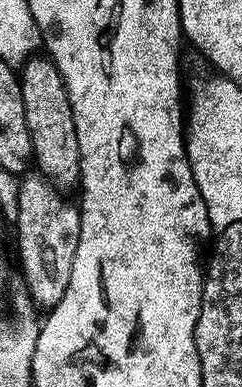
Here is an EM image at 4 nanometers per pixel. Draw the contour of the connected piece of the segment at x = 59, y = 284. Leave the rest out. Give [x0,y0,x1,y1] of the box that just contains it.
[17,175,81,310]

